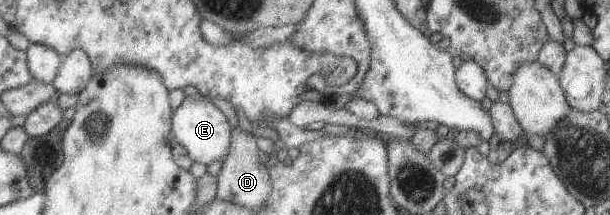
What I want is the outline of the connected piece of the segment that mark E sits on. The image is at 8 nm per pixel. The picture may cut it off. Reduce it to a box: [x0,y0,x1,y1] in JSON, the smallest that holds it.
[174,96,234,166]

